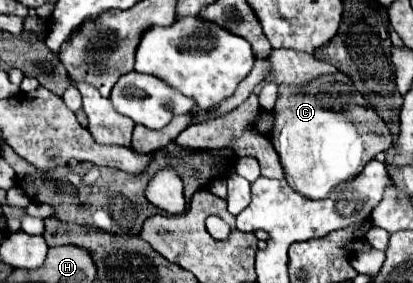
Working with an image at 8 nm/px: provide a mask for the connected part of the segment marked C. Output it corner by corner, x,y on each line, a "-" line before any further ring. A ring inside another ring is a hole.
341,71
319,75
303,87
279,87
271,143
281,159
285,181
297,193
307,199
325,199
333,187
357,177
365,151
361,137
369,159
391,147
387,125
371,107
365,107
363,95

